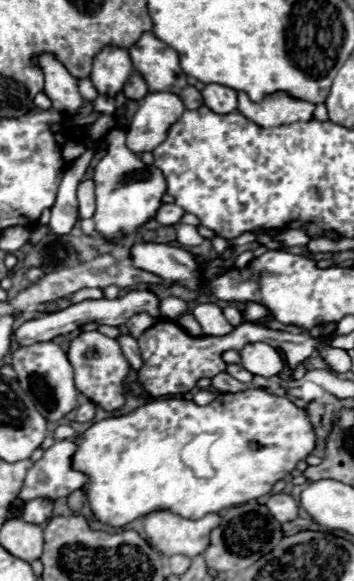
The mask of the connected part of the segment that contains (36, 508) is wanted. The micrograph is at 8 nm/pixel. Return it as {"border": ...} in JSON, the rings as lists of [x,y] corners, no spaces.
{"border":[[[32,499],[22,507],[22,519],[26,523],[44,525],[54,515],[54,501],[52,499]]]}

